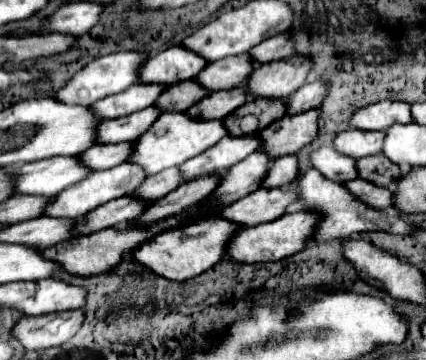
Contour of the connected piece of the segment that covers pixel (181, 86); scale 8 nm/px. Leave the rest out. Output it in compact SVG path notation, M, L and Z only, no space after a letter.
M192 79L188 81L180 81L174 85L168 85L162 95L156 99L156 107L160 111L186 111L190 105L194 105L196 101L200 101L202 97L206 97L208 93L204 93L204 89L200 89L200 85L196 85Z

